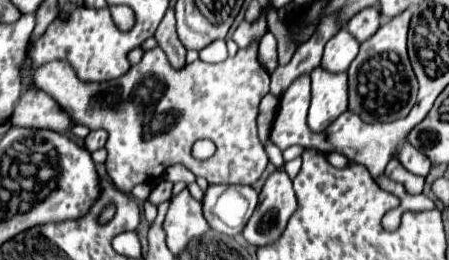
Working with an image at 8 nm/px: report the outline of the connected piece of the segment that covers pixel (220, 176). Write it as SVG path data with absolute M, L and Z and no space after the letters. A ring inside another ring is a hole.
M257 46L239 50L235 58L227 58L221 64L207 64L195 60L183 70L171 70L163 50L153 48L141 58L139 64L127 70L127 78L115 78L111 82L79 82L75 72L67 62L49 62L33 74L35 84L47 92L67 114L71 114L75 124L83 124L89 130L105 130L109 134L107 150L107 174L119 190L131 190L141 182L151 182L159 178L169 166L183 164L195 176L203 176L209 184L253 184L265 170L269 158L257 138L257 106L261 98L269 92L269 72L261 66L257 58ZM199 138L211 138L217 146L215 156L209 160L195 160L191 156L191 144Z

